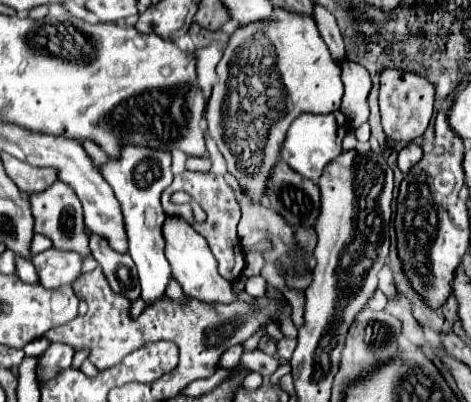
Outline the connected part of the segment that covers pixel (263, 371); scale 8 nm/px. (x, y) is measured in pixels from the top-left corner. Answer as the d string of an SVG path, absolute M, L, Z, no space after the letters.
M254 349L254 351L246 351L242 353L242 359L238 363L238 367L242 369L248 369L248 371L256 371L260 373L264 379L268 379L276 369L278 369L278 361L266 353L262 353L260 349Z

